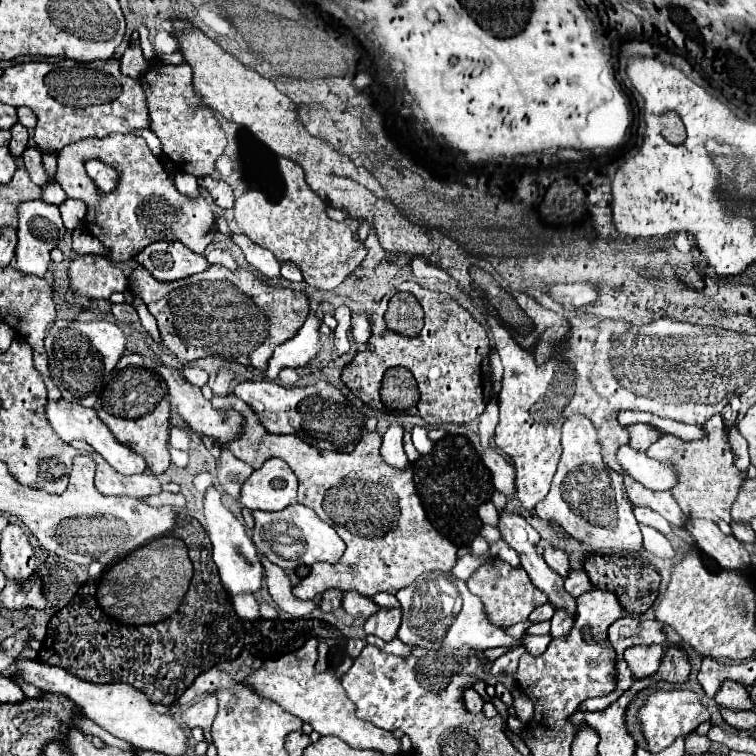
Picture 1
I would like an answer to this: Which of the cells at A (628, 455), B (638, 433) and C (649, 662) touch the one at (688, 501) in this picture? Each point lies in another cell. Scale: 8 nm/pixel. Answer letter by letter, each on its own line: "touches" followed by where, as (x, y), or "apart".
A: touches (667, 463)
B: touches (653, 442)
C: apart

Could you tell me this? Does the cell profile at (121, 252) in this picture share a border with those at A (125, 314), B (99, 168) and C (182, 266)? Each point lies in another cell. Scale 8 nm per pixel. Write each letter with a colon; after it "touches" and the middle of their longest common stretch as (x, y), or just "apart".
A: apart
B: touches (94, 181)
C: touches (169, 240)

